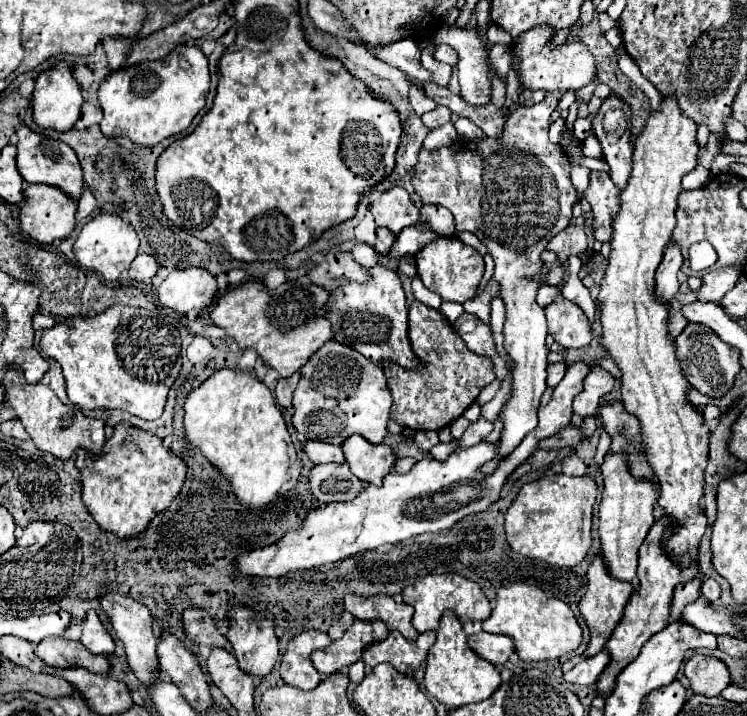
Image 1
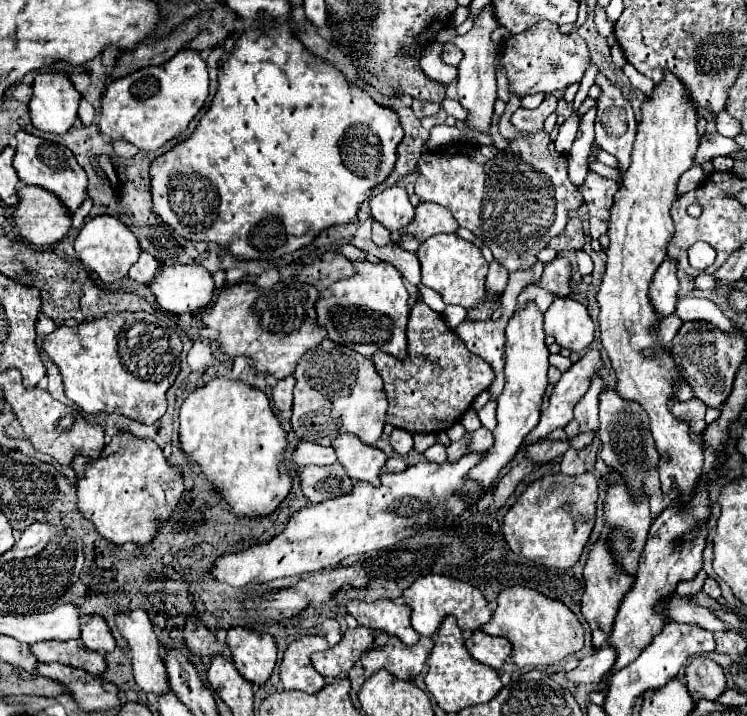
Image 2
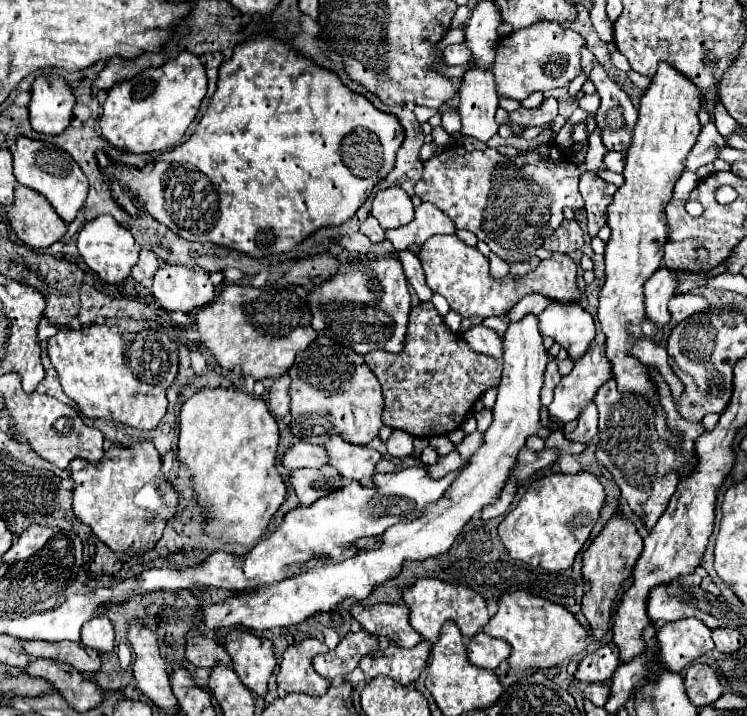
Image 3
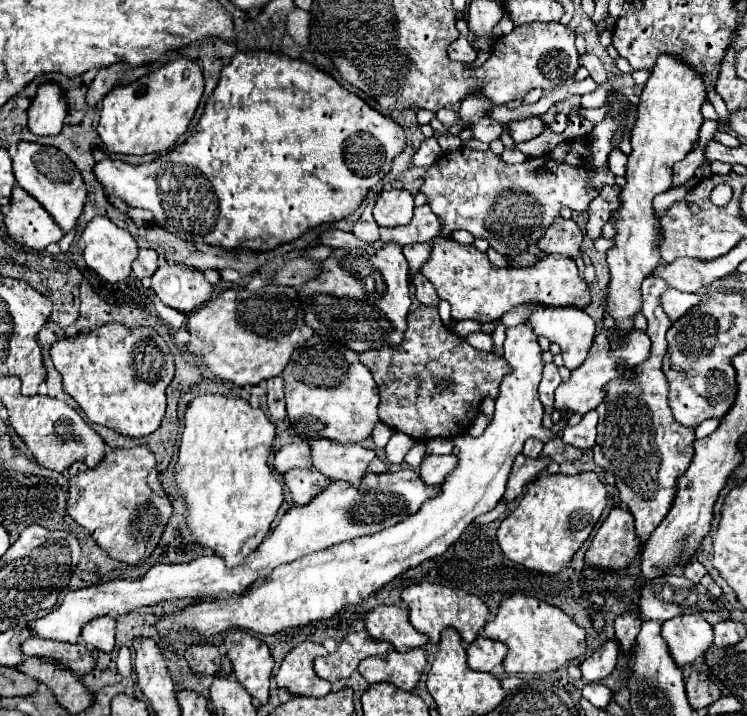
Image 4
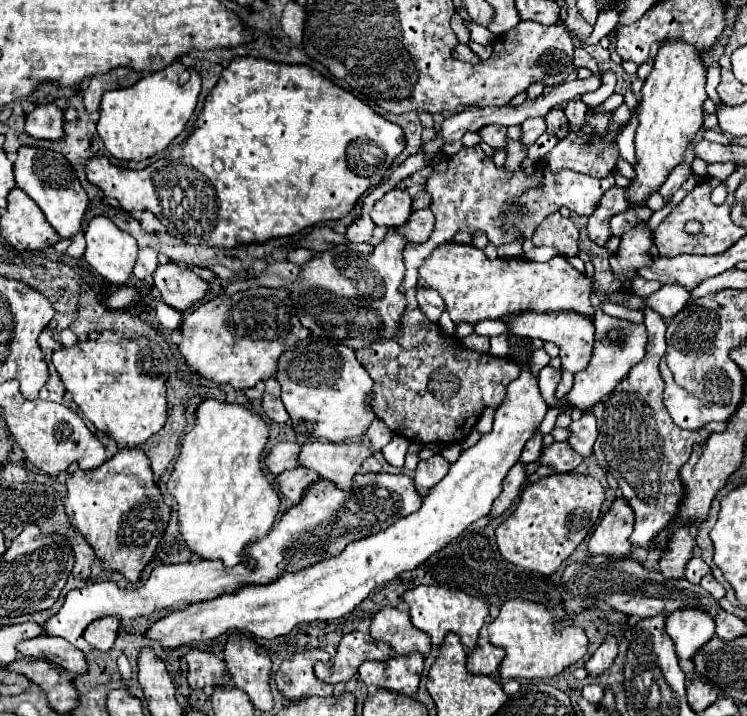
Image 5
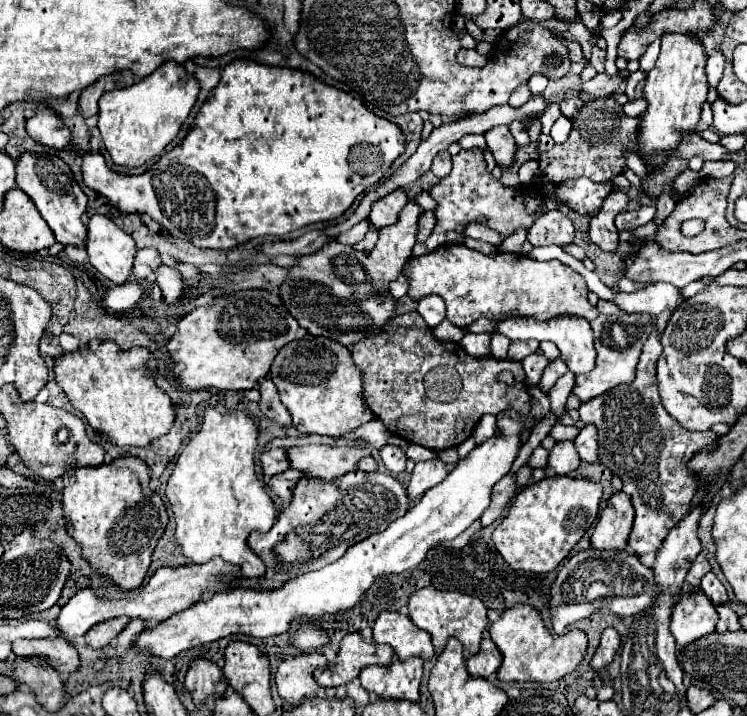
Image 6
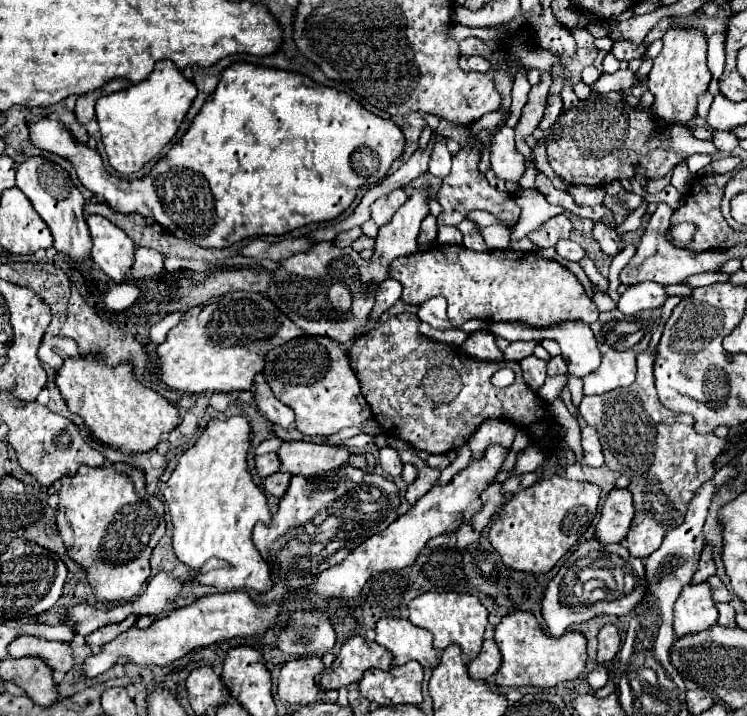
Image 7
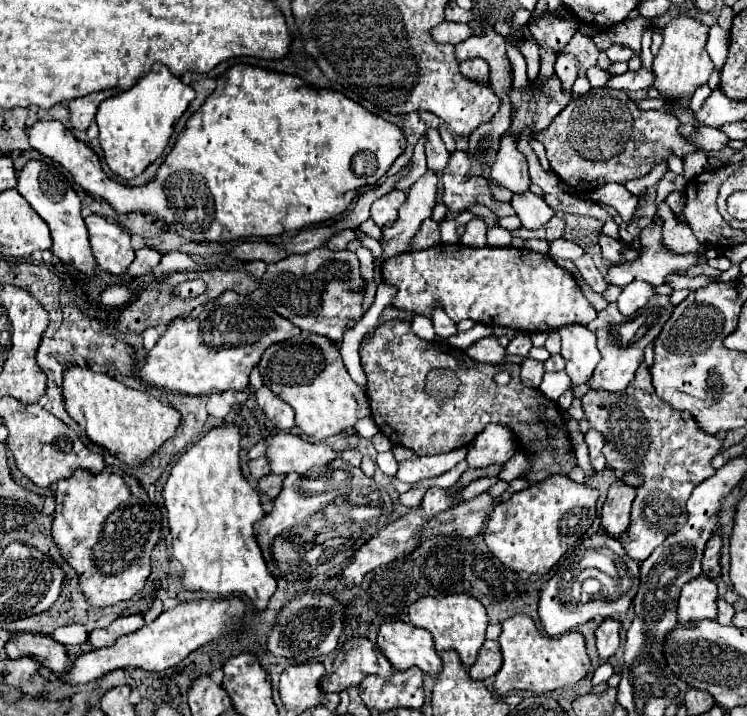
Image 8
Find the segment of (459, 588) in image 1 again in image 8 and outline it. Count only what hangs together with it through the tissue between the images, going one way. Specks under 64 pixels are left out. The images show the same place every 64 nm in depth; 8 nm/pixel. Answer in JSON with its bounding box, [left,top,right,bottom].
[408,594,488,666]

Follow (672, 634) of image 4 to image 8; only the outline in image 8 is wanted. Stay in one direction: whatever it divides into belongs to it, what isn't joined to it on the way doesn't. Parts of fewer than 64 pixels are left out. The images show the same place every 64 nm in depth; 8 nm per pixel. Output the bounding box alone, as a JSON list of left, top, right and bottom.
[678,576,716,628]

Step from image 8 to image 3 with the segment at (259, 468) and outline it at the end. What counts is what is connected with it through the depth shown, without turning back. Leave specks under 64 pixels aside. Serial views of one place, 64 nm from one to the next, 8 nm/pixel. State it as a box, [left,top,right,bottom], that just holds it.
[282,442,328,472]

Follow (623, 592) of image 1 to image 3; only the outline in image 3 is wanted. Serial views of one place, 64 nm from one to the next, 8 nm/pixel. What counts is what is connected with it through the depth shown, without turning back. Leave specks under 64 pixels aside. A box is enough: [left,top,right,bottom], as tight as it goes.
[582,516,642,642]

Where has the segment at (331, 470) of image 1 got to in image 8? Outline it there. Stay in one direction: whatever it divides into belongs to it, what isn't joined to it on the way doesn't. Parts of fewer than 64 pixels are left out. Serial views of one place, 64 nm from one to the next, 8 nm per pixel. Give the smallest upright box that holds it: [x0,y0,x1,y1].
[258,474,286,498]

